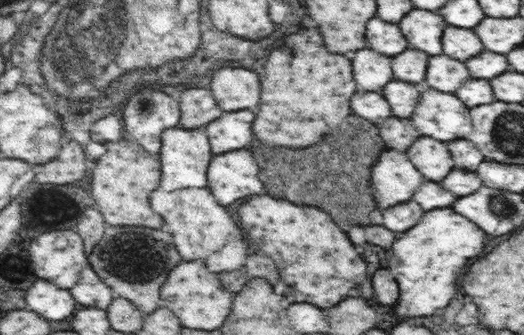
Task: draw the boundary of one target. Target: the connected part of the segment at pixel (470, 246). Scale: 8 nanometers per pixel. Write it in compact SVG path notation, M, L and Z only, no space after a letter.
M452 207L432 209L417 221L415 227L404 231L387 251L389 271L399 283L399 301L395 315L401 319L417 319L441 313L457 291L457 277L467 265L467 259L481 255L485 249L485 233L455 213Z

